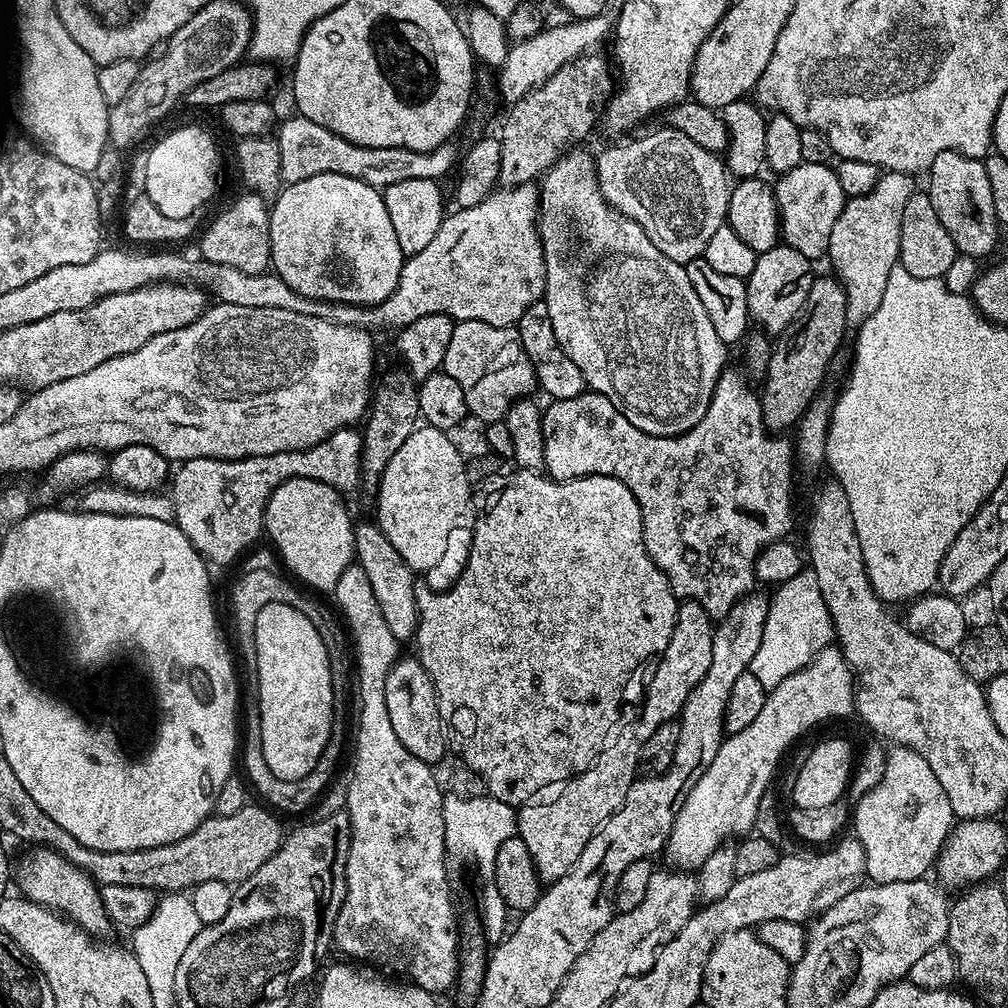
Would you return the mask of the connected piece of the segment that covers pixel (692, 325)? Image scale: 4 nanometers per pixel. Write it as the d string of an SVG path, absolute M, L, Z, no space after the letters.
M580 150L565 152L538 184L540 215L536 229L546 266L542 299L550 310L554 334L570 362L582 370L585 385L608 399L635 428L652 436L689 432L710 406L712 391L729 363L729 349L718 338L702 301L694 294L687 267L666 258L638 222L611 208L596 177L593 153L576 151Z

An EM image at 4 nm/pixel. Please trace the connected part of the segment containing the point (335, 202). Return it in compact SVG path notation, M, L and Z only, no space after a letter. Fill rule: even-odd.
M314 174L314 178L306 178L302 182L284 184L280 195L270 204L270 246L272 247L272 268L277 276L282 277L286 286L290 286L298 294L309 296L315 300L326 300L333 304L380 304L398 286L398 278L402 274L405 254L402 246L398 246L398 238L394 235L394 225L390 223L390 214L386 214L386 202L381 189L370 186L358 178L346 178L346 174Z

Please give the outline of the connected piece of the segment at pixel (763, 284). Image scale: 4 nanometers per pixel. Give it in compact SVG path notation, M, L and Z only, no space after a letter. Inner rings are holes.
M777 243L776 247L766 250L757 255L754 262L754 270L746 281L748 286L748 314L753 321L761 324L759 326L765 333L779 334L785 332L792 325L792 321L803 313L804 303L810 294L810 286L814 279L813 261L807 260L798 250L794 250L789 244Z

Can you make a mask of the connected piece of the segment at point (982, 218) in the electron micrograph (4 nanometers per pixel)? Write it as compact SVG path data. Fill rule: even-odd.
M943 152L934 158L927 176L926 191L934 206L934 214L938 214L938 222L946 226L946 234L950 234L957 253L973 258L986 255L996 244L998 221L984 161L957 152Z

